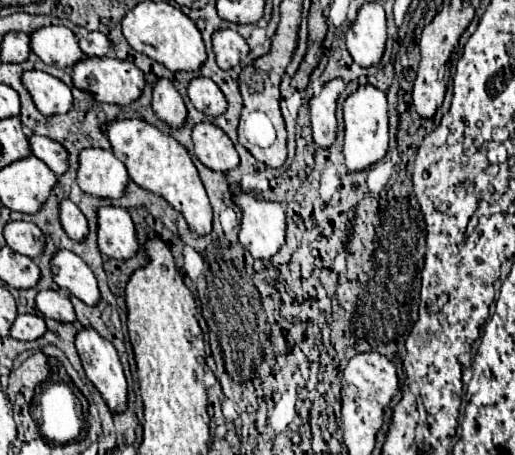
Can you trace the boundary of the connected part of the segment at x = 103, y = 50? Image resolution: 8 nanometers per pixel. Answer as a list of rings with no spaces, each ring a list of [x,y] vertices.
[[[94,31],[80,37],[80,49],[90,57],[104,57],[112,49],[112,41],[104,33]]]

